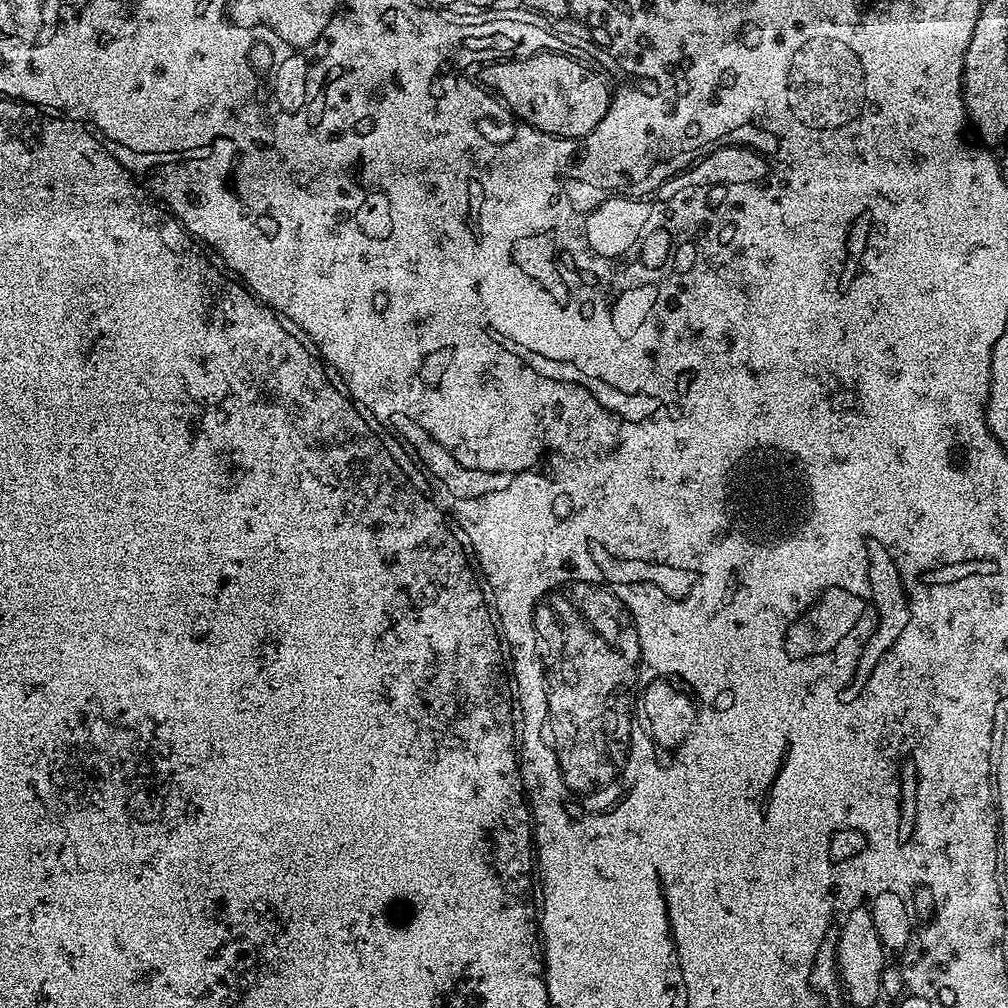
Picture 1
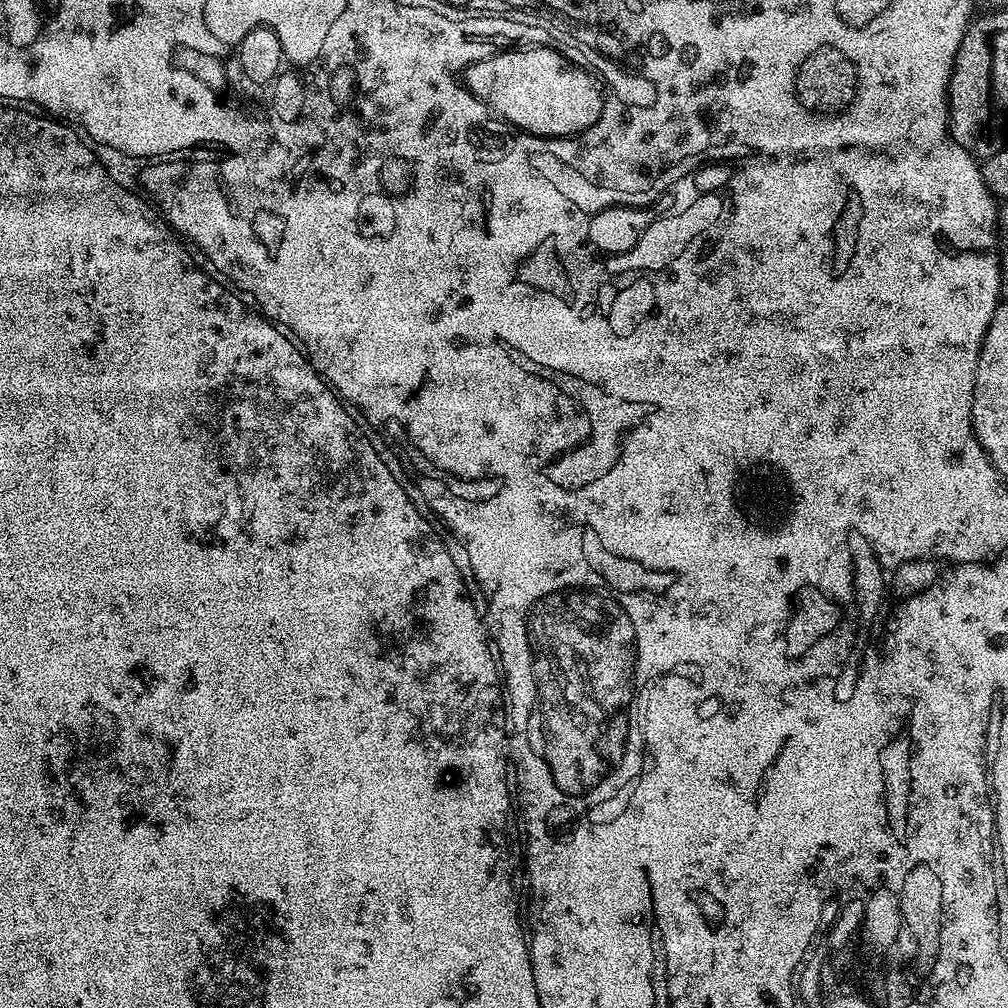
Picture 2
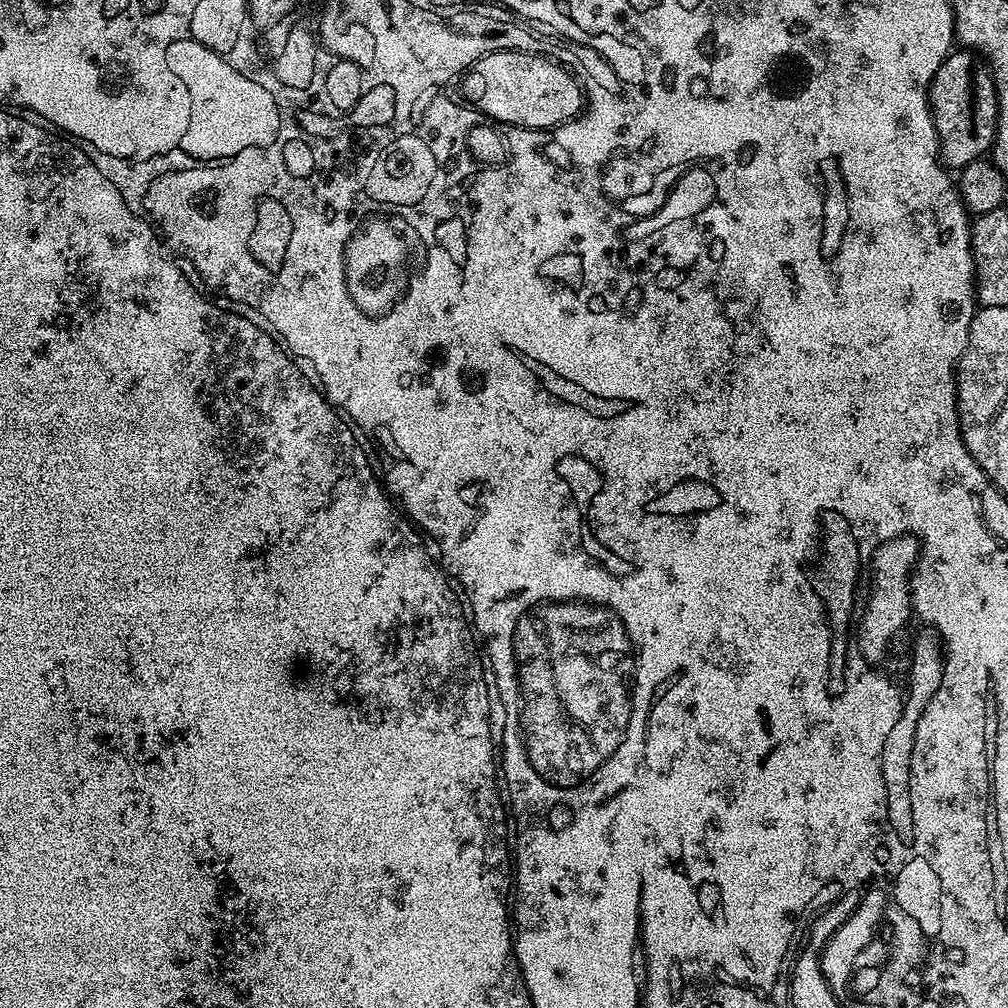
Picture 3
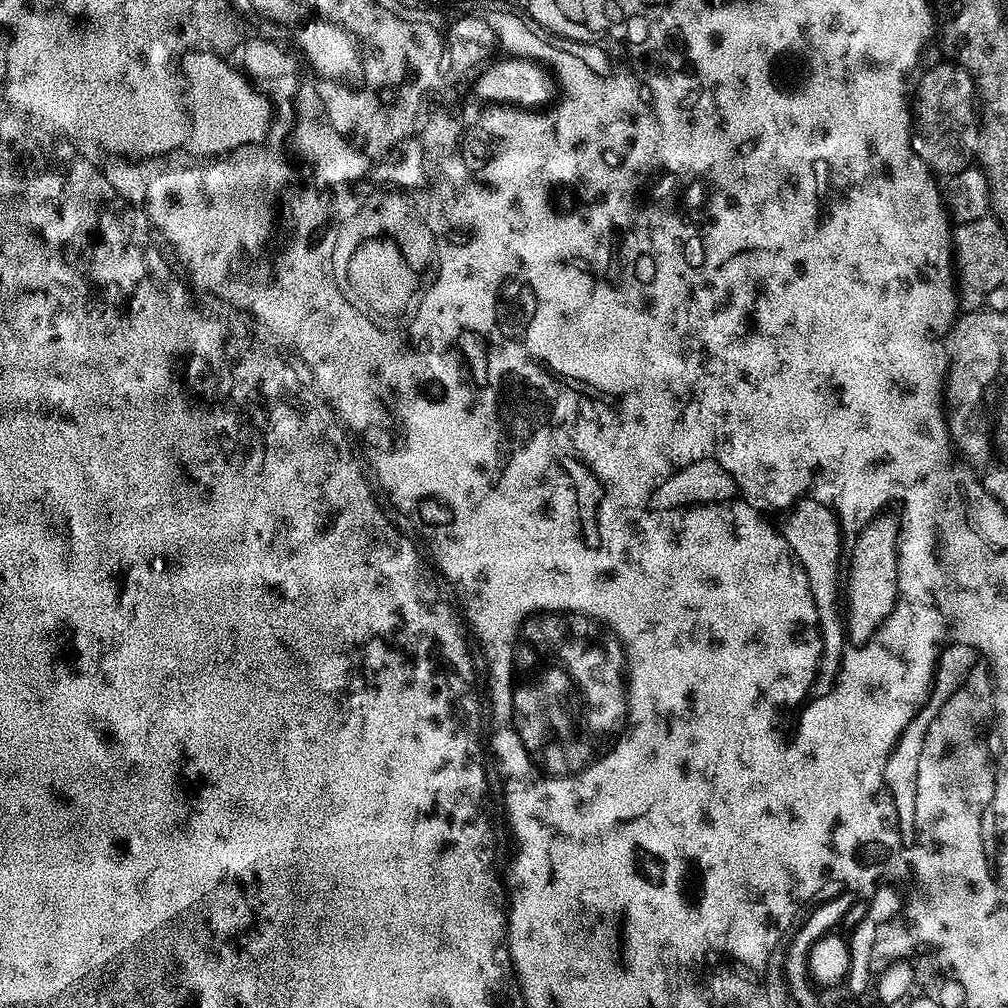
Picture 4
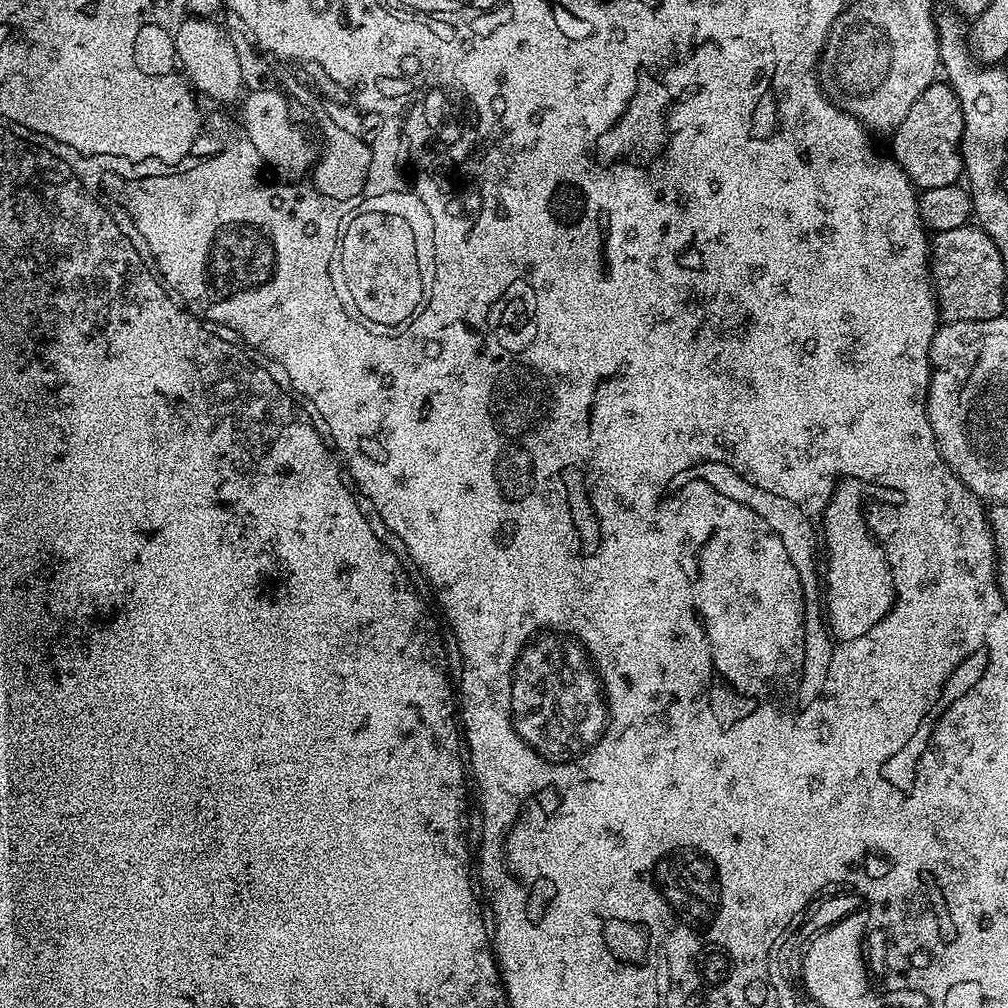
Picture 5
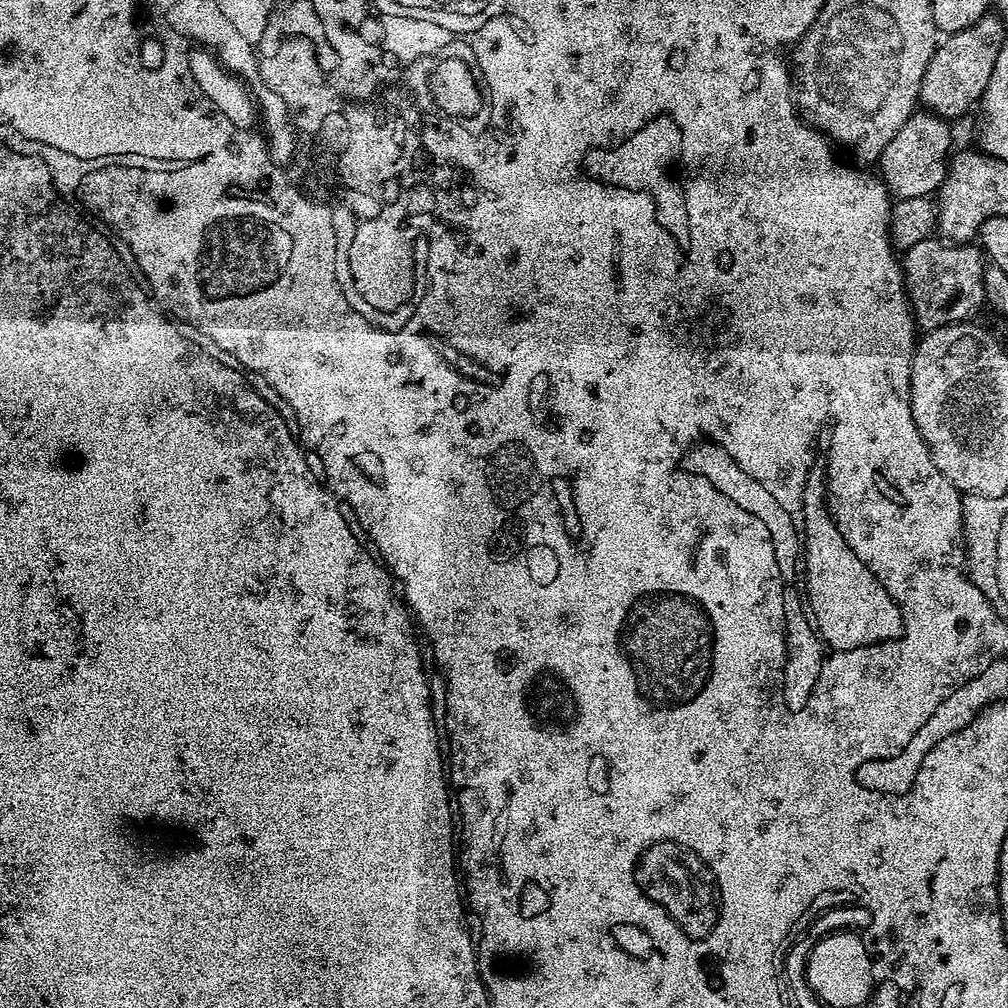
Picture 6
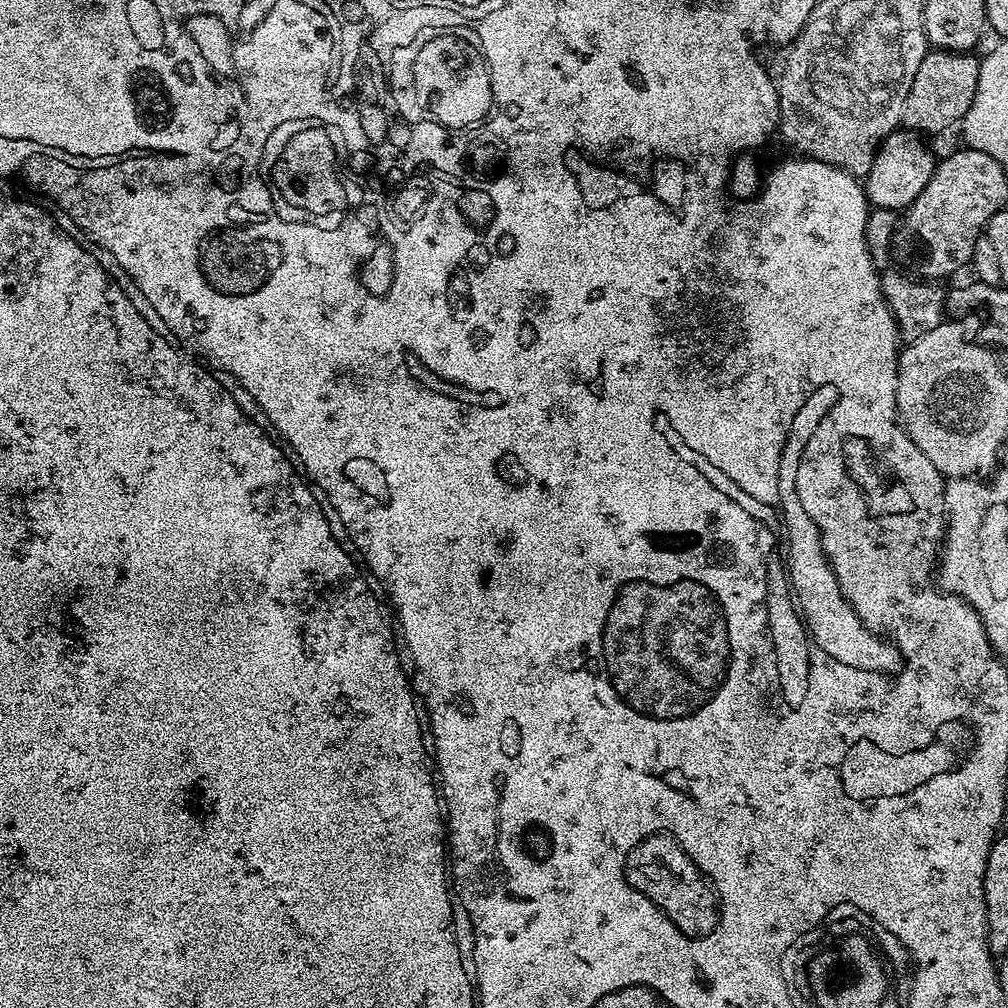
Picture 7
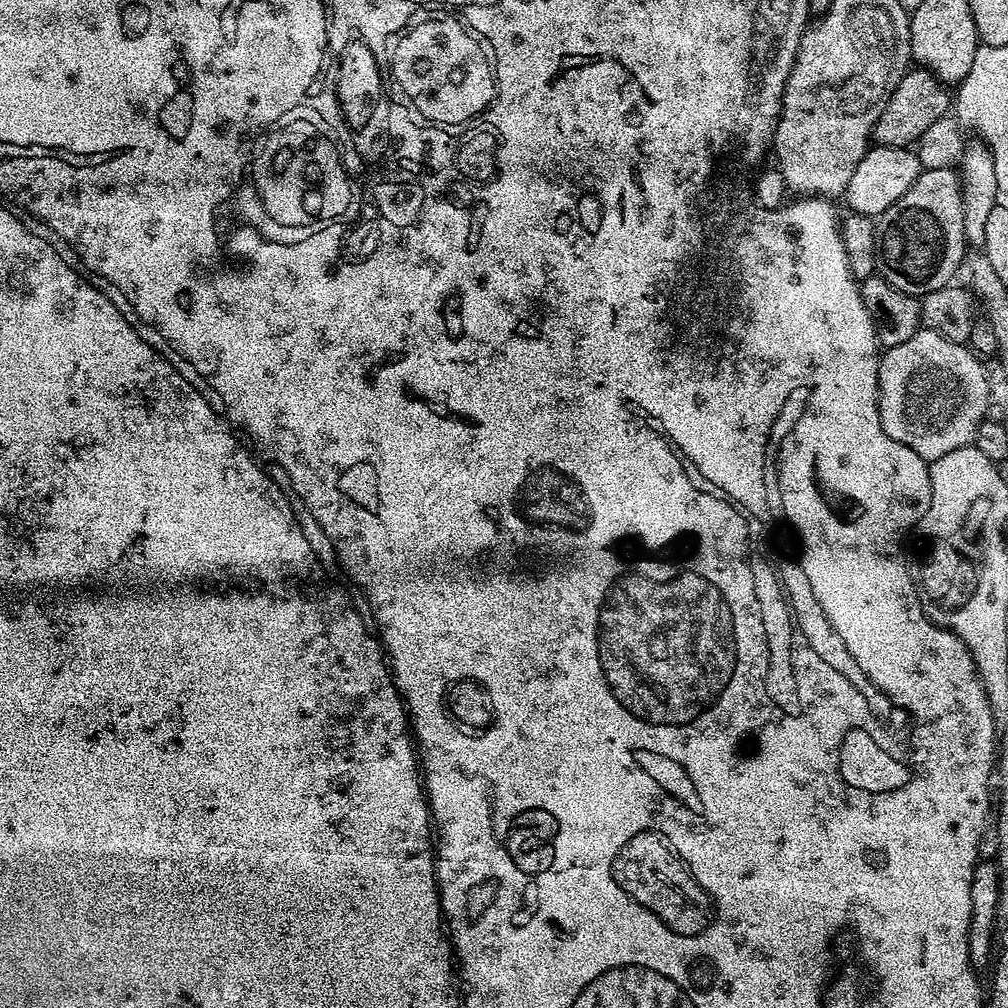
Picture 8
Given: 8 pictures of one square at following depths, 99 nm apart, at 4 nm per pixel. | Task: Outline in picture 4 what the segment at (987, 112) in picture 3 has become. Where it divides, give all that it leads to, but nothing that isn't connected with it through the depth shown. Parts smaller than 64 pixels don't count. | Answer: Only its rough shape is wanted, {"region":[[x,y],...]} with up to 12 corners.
{"region":[[928,68],[912,149],[937,177],[973,167],[980,133],[965,68]]}

